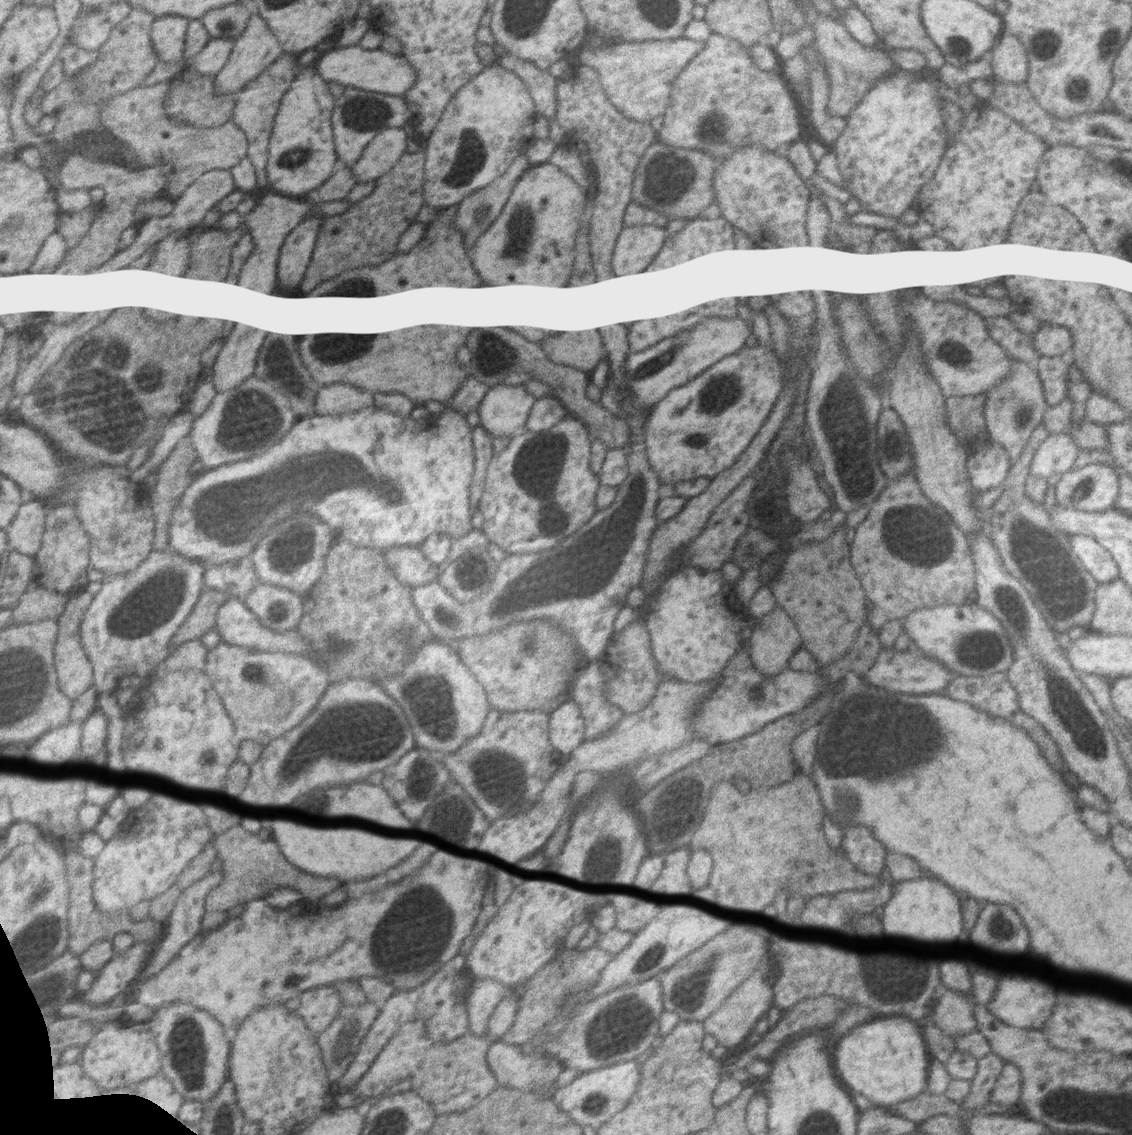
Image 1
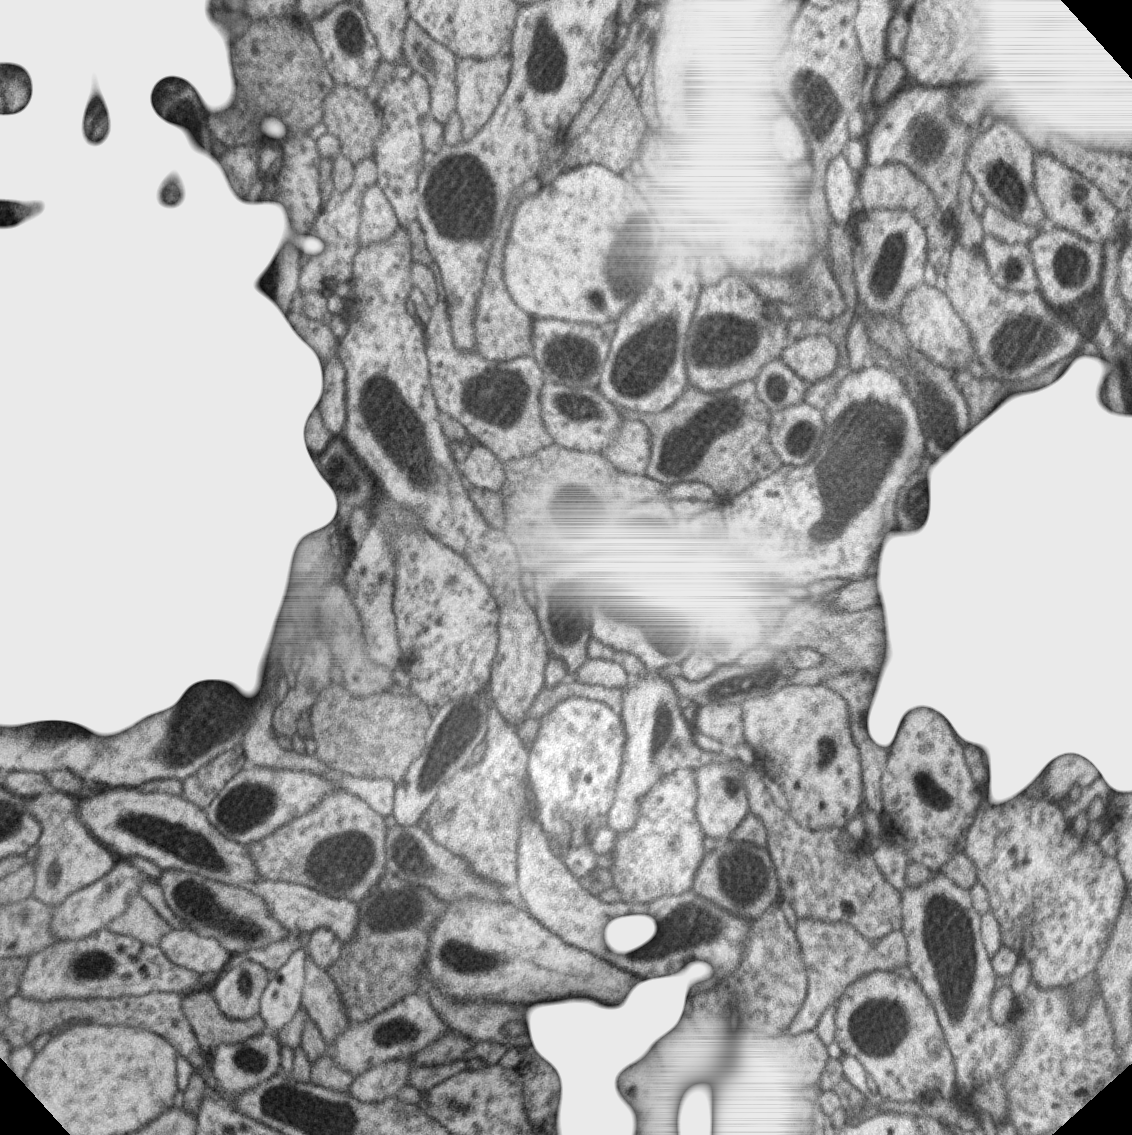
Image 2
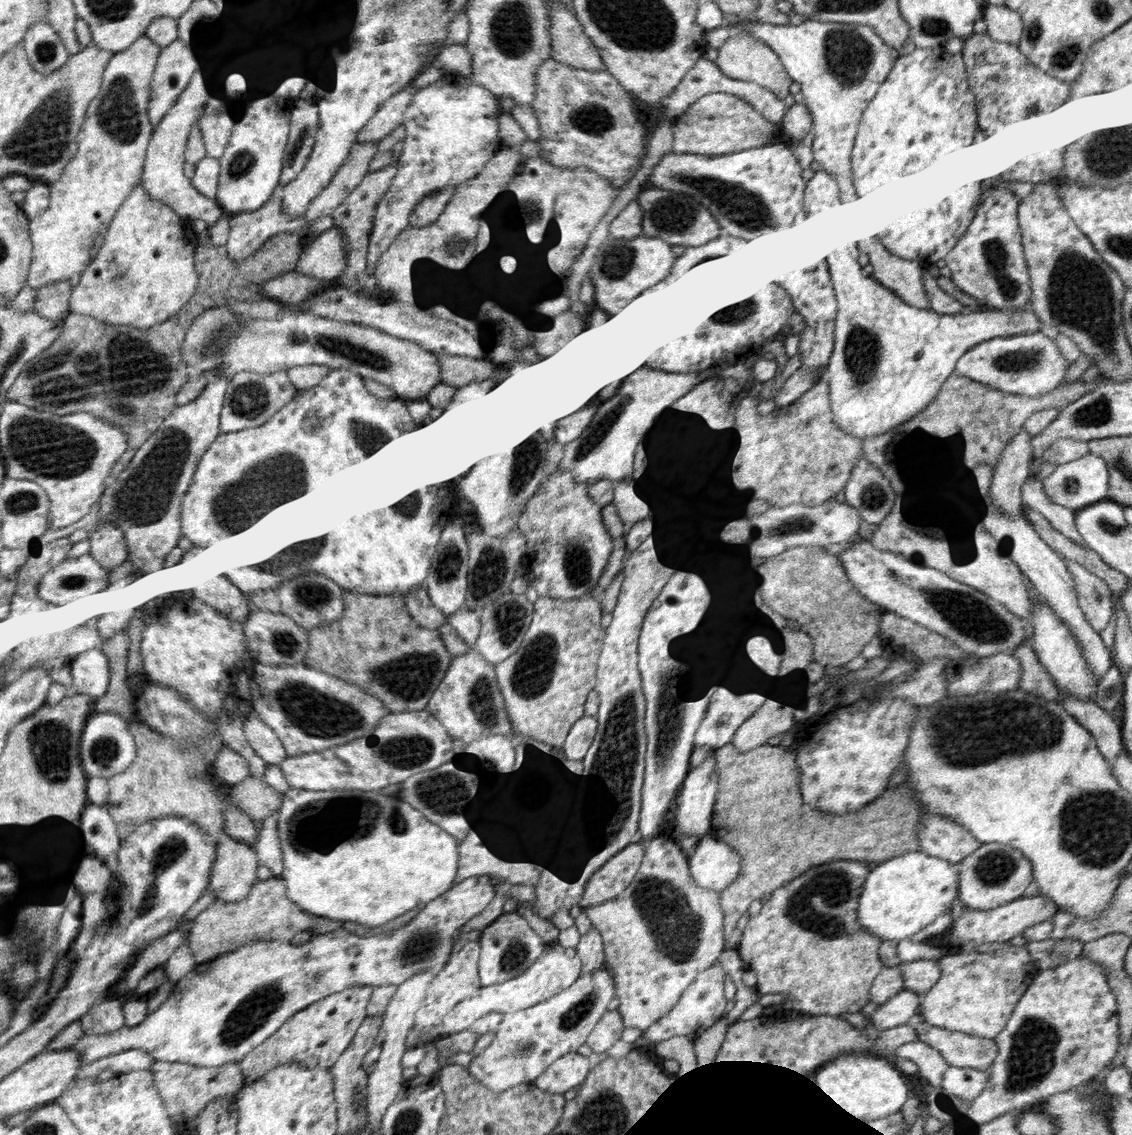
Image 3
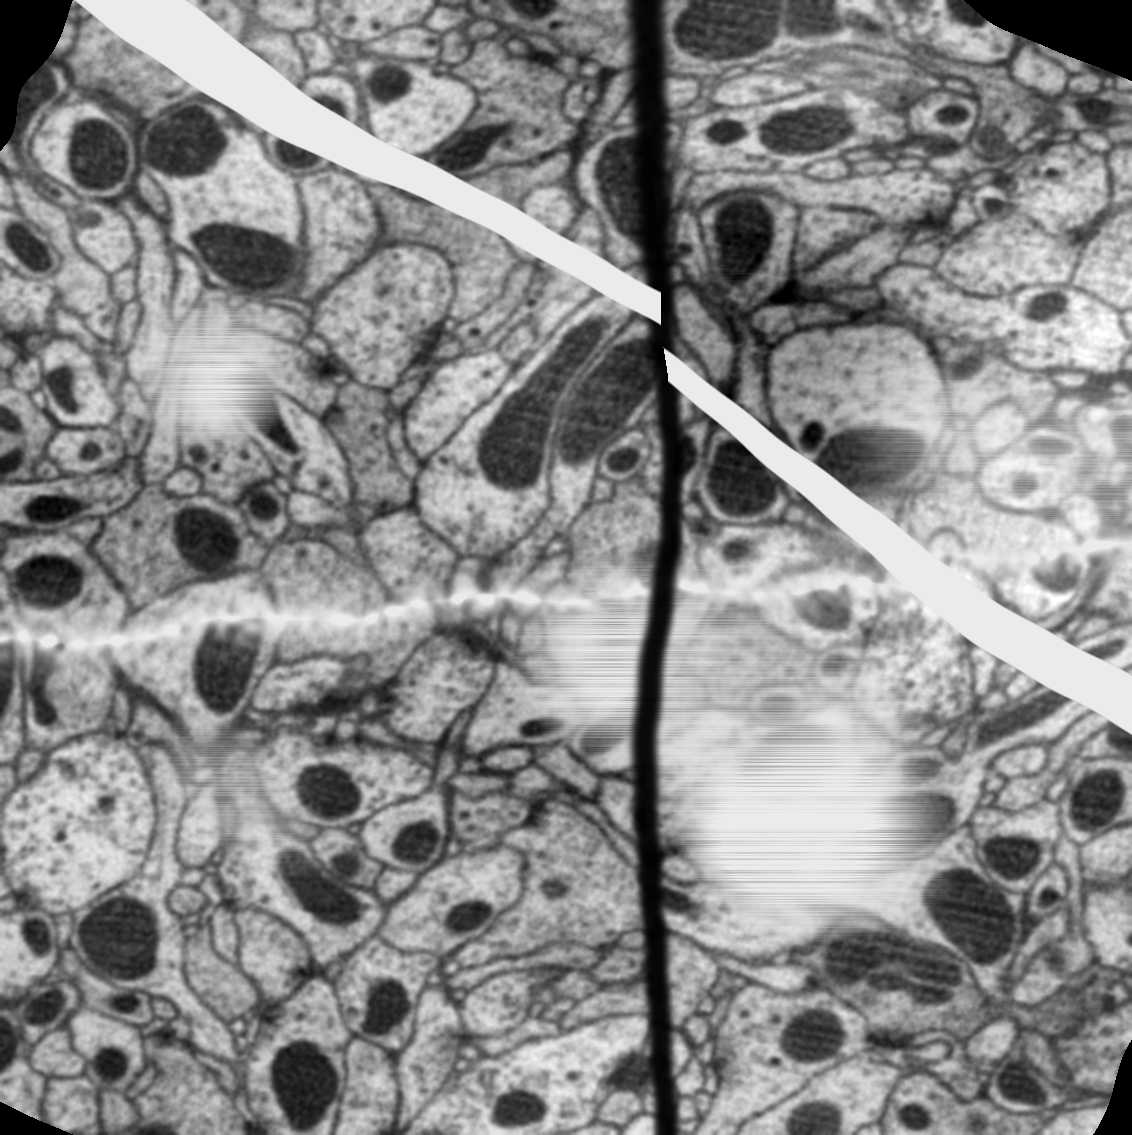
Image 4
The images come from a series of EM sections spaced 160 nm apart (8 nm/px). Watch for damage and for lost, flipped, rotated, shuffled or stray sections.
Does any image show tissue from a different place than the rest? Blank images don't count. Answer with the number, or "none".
none

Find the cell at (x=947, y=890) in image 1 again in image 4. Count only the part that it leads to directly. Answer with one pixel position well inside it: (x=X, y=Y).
(x=411, y=106)

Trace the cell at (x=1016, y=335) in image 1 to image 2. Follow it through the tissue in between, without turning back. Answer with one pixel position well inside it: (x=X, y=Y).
(x=450, y=1048)

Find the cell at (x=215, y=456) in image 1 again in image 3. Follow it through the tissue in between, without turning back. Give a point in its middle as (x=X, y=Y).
(x=251, y=401)

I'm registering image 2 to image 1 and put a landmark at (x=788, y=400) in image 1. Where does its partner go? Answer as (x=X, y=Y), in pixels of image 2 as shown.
(x=525, y=862)

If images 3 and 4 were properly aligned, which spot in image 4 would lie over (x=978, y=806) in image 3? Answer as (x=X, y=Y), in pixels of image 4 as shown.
(x=294, y=207)

